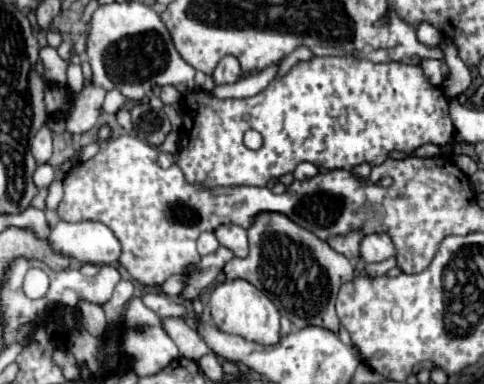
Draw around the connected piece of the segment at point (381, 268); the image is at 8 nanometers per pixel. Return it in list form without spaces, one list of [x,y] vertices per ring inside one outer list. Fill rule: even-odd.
[[[388,258],[384,262],[378,262],[378,264],[366,264],[366,274],[376,278],[376,276],[384,276],[390,268],[396,266],[396,258]]]

